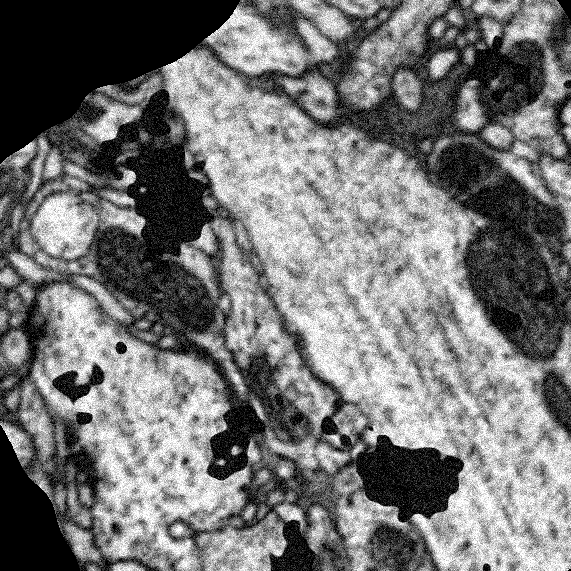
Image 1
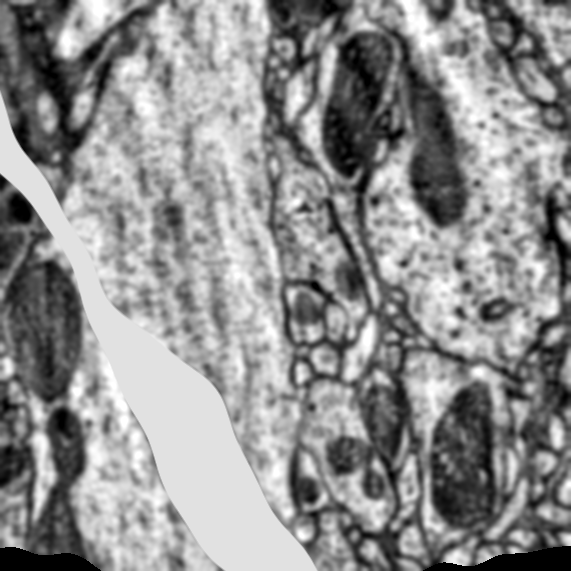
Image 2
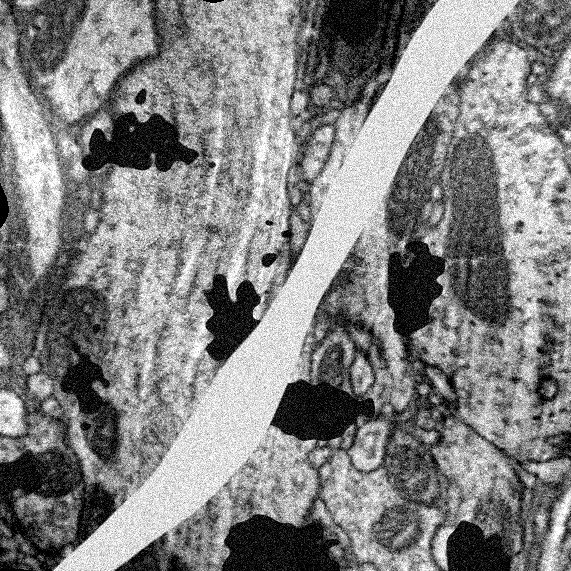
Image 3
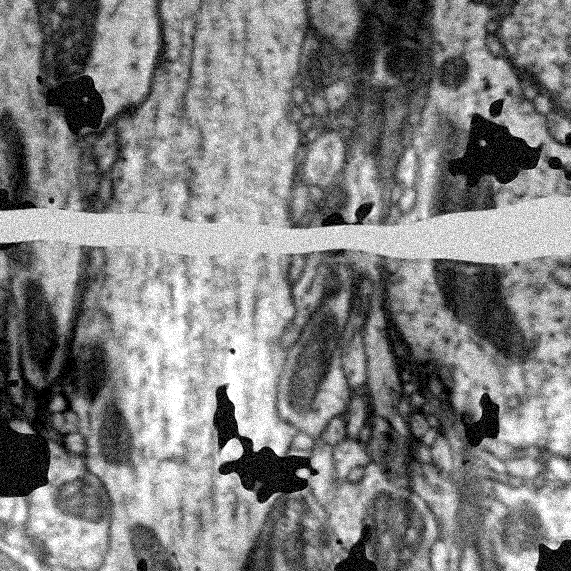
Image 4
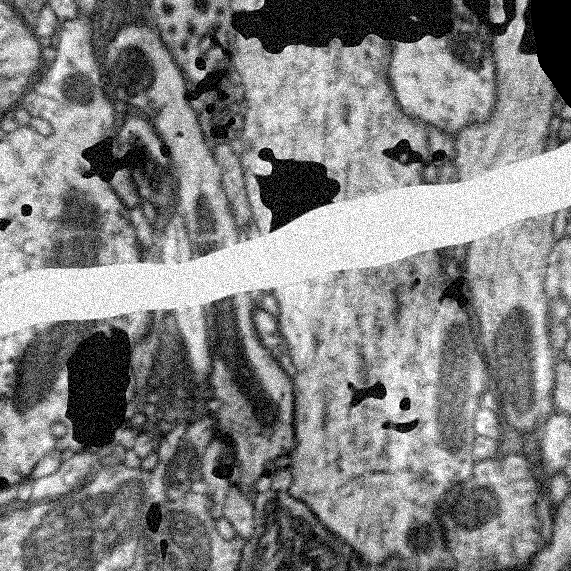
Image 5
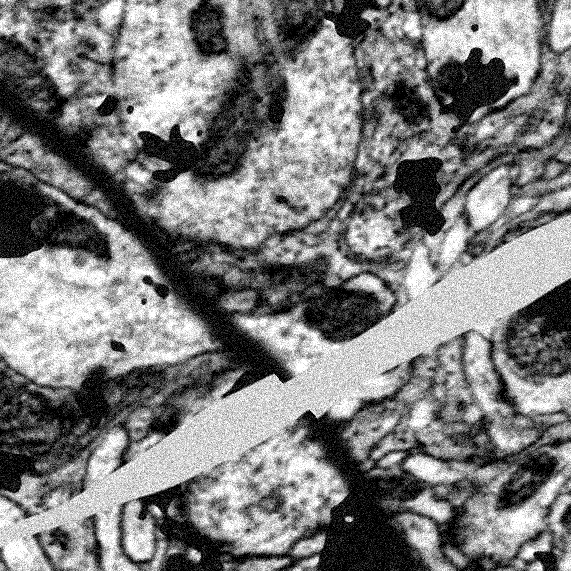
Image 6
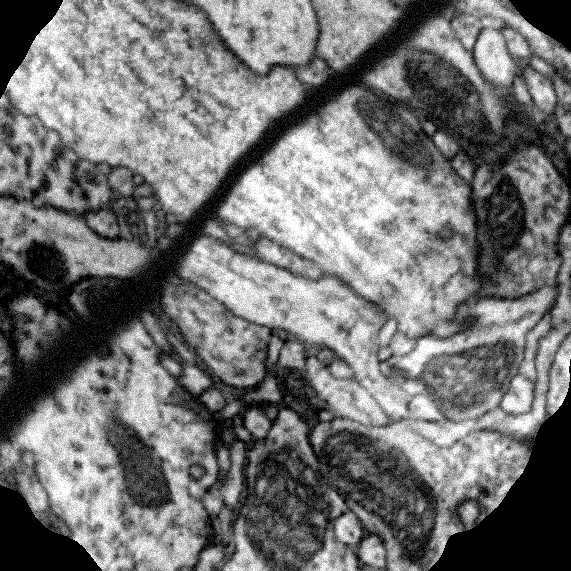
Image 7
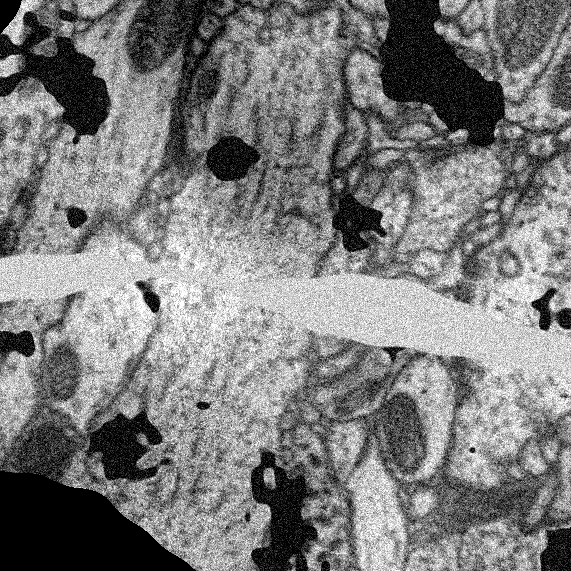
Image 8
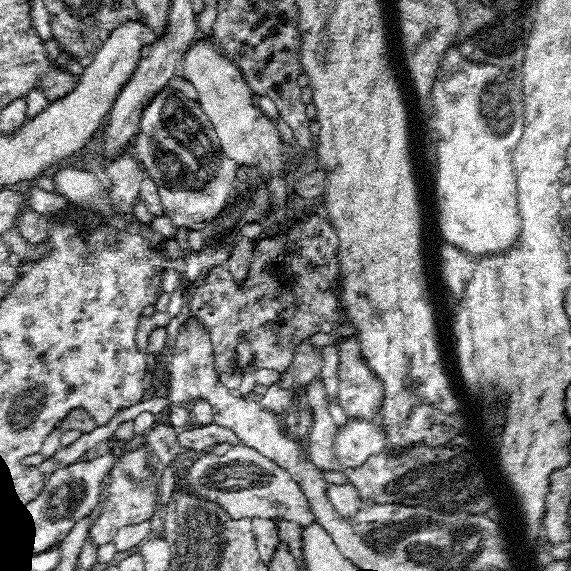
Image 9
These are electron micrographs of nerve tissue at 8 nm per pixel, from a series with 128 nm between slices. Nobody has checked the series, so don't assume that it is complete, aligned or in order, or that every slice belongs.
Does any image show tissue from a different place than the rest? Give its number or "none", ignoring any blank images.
6

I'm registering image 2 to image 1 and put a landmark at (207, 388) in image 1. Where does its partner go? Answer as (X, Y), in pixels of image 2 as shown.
(380, 215)

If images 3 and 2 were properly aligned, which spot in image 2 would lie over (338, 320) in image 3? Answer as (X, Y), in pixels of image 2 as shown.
(302, 251)

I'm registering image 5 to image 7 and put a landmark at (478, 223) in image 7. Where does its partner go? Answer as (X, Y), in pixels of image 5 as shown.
(433, 485)

